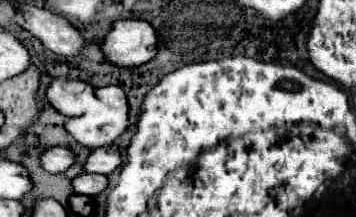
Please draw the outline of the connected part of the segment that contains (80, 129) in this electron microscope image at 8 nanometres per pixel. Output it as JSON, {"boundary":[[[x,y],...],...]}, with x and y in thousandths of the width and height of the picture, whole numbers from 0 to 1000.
{"boundary":[[[337,401],[270,410],[270,456],[281,456],[275,512],[197,539],[180,567],[180,594],[247,687],[315,668],[360,585],[360,465]]]}

